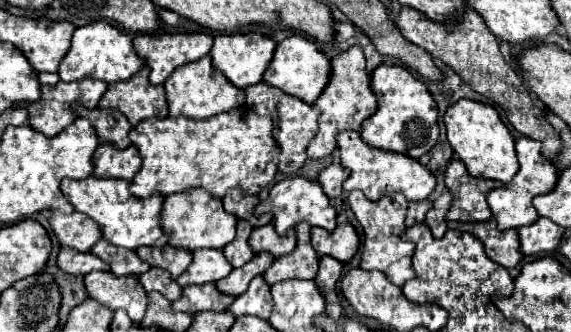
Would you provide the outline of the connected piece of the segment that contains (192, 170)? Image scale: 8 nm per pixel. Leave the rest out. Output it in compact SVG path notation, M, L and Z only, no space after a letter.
M251 107L231 109L207 121L191 121L191 117L147 119L129 133L129 139L143 157L143 167L131 181L135 197L149 197L153 191L171 195L193 187L203 187L215 197L223 197L233 187L261 193L273 181L279 163L273 121L257 115Z

